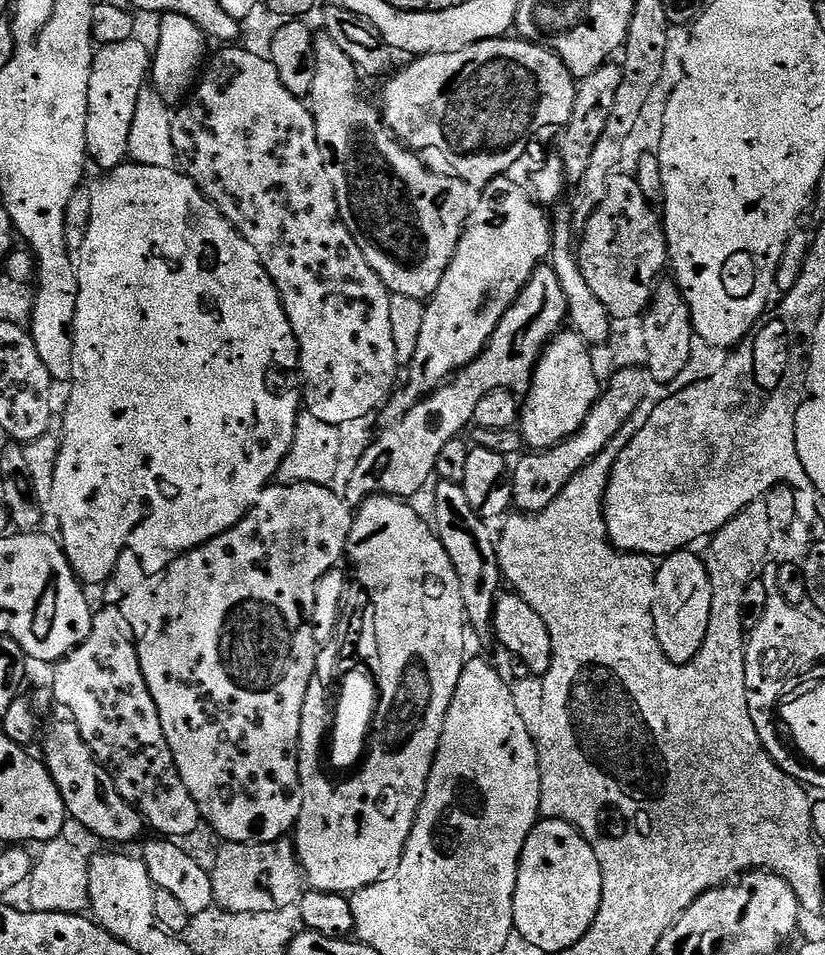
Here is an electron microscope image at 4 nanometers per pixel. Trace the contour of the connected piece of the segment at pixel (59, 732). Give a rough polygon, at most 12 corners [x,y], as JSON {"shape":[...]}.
{"shape":[[71,719],[42,759],[65,813],[124,846],[146,832]]}

